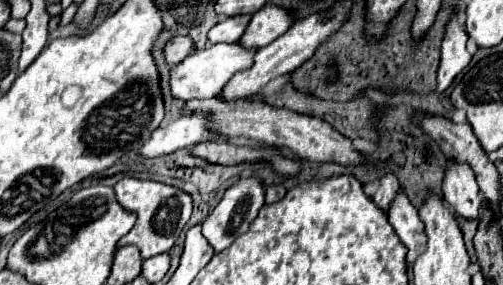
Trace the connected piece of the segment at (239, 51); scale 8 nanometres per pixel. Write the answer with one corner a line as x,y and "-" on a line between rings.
218,43
218,45
210,45
208,49
196,51
190,57
186,57
180,65
176,65
172,69
172,95
182,99
182,101
190,101
190,99
208,99
214,97
222,85
226,85
226,81
230,81
230,77
234,77
234,73
248,69
254,63
254,53
258,49
246,49
240,43

